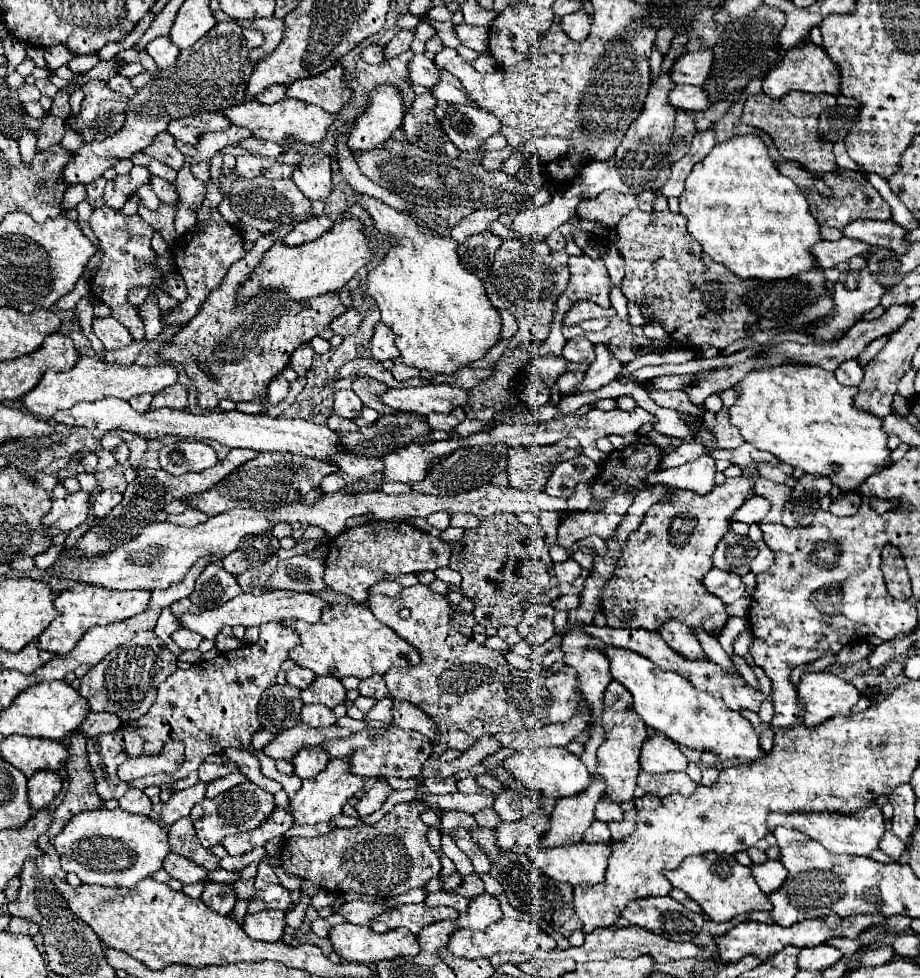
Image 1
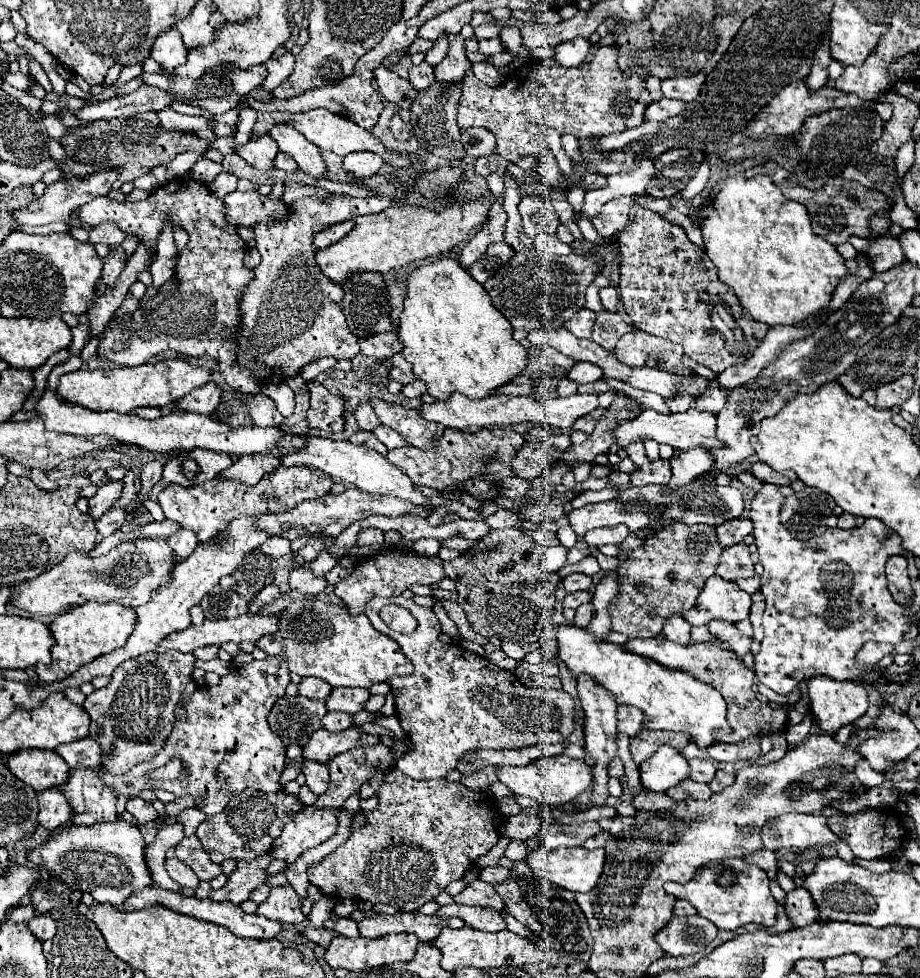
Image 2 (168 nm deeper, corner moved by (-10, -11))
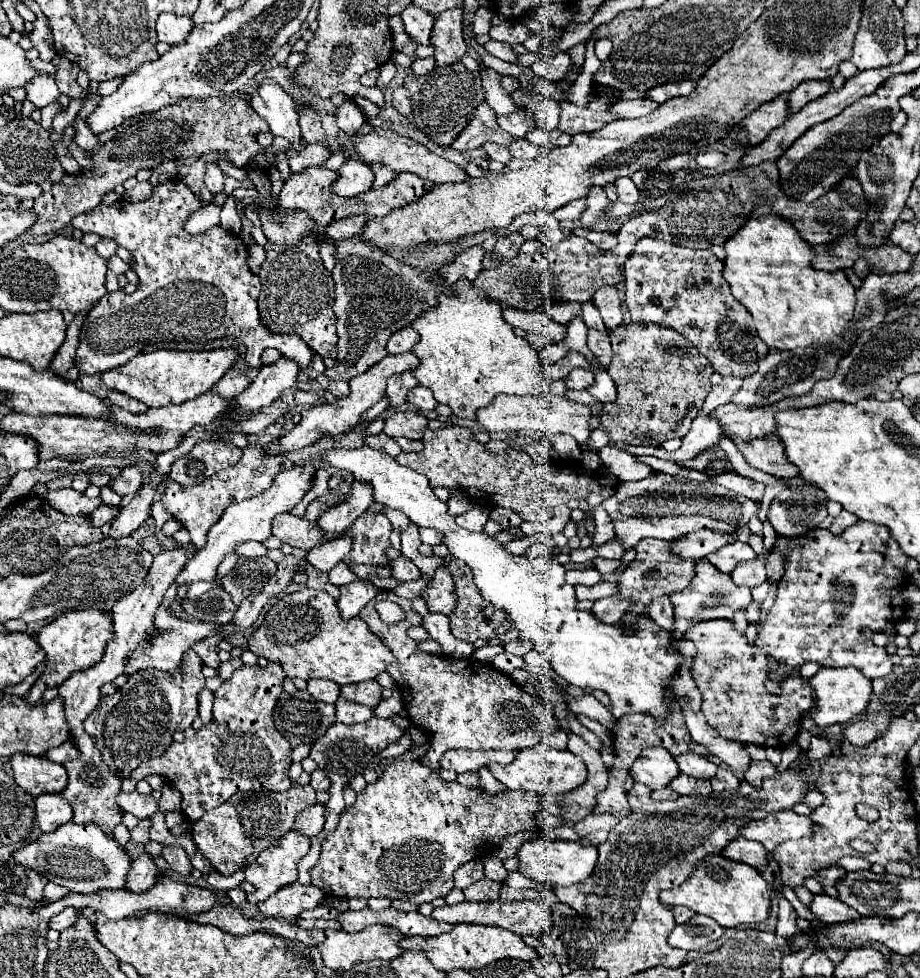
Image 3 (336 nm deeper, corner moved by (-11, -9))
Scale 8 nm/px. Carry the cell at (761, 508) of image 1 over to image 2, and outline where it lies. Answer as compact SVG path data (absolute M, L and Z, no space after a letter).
M731 519L717 527L717 537L723 547L731 547L735 543L741 543L747 535L753 533L753 521L751 519Z

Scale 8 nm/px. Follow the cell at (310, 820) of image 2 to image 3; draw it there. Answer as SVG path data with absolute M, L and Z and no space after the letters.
M288 831L272 847L262 851L256 863L248 865L246 881L254 885L254 893L248 895L248 903L260 903L276 893L280 887L286 887L298 879L296 863L308 853L310 839L306 835Z

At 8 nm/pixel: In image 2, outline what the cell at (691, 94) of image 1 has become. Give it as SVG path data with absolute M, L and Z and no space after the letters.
M661 99L647 107L645 119L647 121L667 121L675 115L681 115L685 111L685 103L677 99Z

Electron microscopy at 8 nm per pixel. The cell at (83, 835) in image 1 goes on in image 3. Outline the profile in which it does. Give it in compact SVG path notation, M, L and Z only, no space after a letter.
M66 823L52 833L40 835L36 841L24 845L12 853L14 861L34 869L48 881L64 887L68 893L92 893L98 889L122 889L126 885L126 875L130 871L130 855L120 849L114 837L106 837L102 829L94 823L76 825Z

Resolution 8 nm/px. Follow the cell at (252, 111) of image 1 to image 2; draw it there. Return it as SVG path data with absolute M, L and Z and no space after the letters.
M311 109L307 113L295 113L291 121L287 121L289 125L293 125L293 129L297 129L299 133L303 133L311 143L315 143L319 149L323 151L331 151L335 155L341 155L345 157L347 153L353 153L353 151L373 151L377 155L381 155L385 159L385 163L397 167L397 169L403 169L403 167L409 167L417 157L411 157L411 155L395 155L395 153L389 153L381 141L377 141L367 129L361 129L357 123L345 119L345 117L337 117L333 113L329 113L327 109Z

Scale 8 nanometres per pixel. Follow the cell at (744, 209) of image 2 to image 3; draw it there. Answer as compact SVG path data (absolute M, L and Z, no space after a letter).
M758 207L756 209L756 213L748 219L748 225L744 225L732 239L728 239L726 243L724 243L724 249L726 249L726 261L724 261L724 279L728 281L728 285L730 285L730 289L732 289L732 295L752 313L752 317L754 317L754 325L756 325L756 331L758 331L758 335L760 335L760 339L770 347L770 349L776 349L776 351L792 351L792 349L796 349L796 347L810 347L810 345L832 345L832 347L838 347L842 353L848 353L848 349L850 349L850 345L852 343L848 343L846 341L846 331L848 331L848 327L850 327L850 321L852 321L852 317L854 317L854 303L856 303L856 289L852 287L852 283L846 279L846 275L844 275L844 271L836 271L836 273L826 273L826 271L816 271L816 269L812 269L810 267L810 259L814 257L814 251L812 251L812 245L810 243L806 243L806 241L802 241L800 239L800 235L798 235L798 231L790 225L790 223L786 223L784 219L780 219L780 217L776 217L776 215L772 215L772 211L770 211L770 207Z

